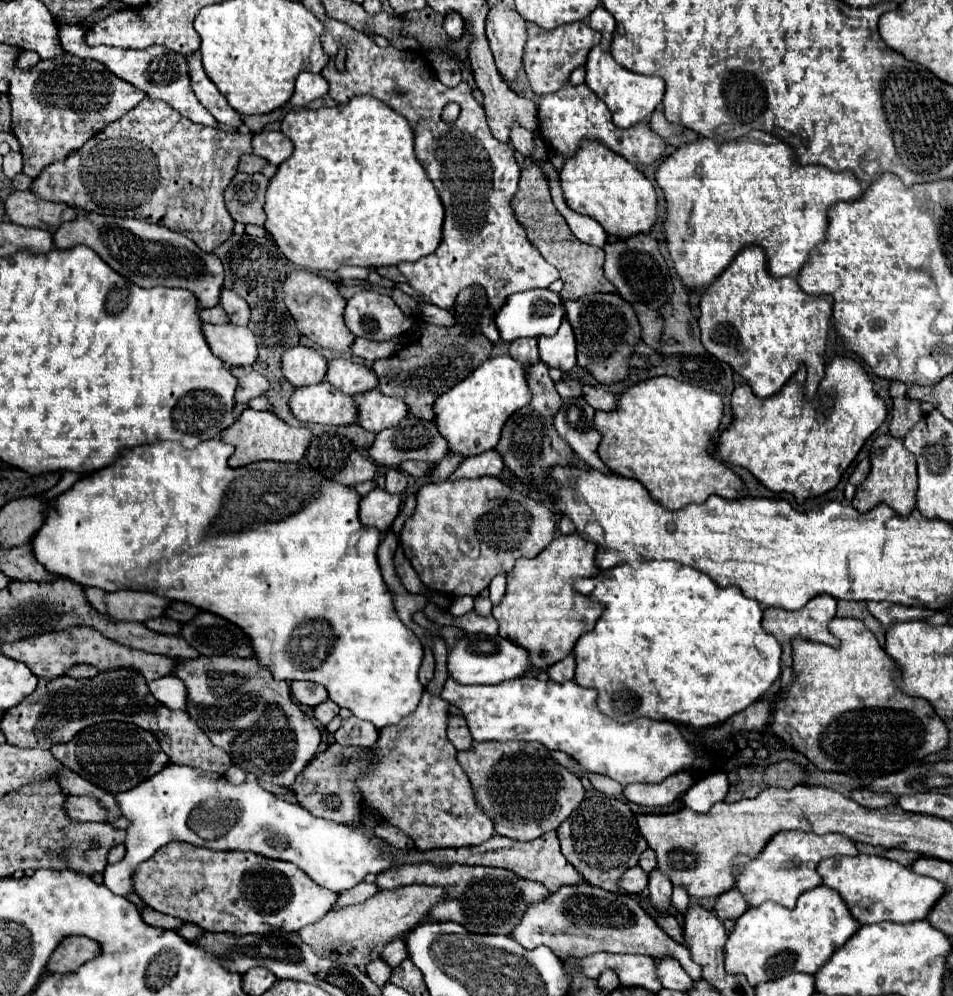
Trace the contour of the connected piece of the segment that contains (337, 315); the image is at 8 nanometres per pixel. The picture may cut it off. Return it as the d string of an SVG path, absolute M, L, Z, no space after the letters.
M295 270L293 274L287 276L283 290L285 290L285 294L283 294L285 306L289 308L291 316L297 320L299 332L309 336L311 342L315 342L323 348L329 348L335 352L349 350L355 336L349 332L349 328L345 328L345 320L343 320L345 300L341 298L337 286L331 280L311 274L311 272L305 272L305 270Z

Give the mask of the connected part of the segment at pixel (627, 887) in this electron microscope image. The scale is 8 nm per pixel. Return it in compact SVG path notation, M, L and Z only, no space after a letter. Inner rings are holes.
M633 866L623 874L621 888L627 894L639 894L639 892L643 892L647 888L647 874L641 870L641 866Z

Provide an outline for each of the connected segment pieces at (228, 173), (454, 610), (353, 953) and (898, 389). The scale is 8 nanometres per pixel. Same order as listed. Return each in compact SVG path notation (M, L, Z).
M145 98L123 118L105 126L99 134L85 142L77 152L69 154L61 162L51 164L33 180L31 190L51 202L63 202L73 208L87 212L105 212L107 216L137 218L149 224L159 224L175 232L191 236L201 250L213 252L233 234L233 218L223 204L223 190L237 174L239 156L251 154L251 136L249 134L229 134L219 128L207 128L193 124L183 118L175 108L163 104L161 100Z
M461 596L461 598L455 598L455 602L451 604L451 614L453 616L463 616L469 612L469 606L473 606L475 598L471 596Z
M421 884L399 888L397 892L381 890L377 892L377 896L371 896L361 904L327 912L319 922L301 928L297 934L321 958L329 958L333 962L343 962L353 966L367 966L373 960L373 954L375 958L381 956L385 944L389 944L391 940L399 938L405 932L411 932L427 916L429 908L441 896L443 890L433 886L421 886Z
M893 382L889 388L889 396L893 400L893 416L889 424L891 436L903 438L923 416L921 402L907 398L907 386L903 382Z

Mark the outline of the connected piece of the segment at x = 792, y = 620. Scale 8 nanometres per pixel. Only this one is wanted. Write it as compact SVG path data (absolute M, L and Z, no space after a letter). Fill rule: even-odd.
M815 596L813 600L809 600L809 604L801 610L795 612L787 612L787 610L777 610L777 608L767 608L763 614L763 628L767 634L775 636L775 640L781 644L783 648L783 656L781 656L781 688L789 688L791 682L795 682L795 672L793 672L793 638L805 638L811 642L821 642L821 644L829 644L829 646L839 646L839 640L829 632L829 622L835 618L835 608L837 608L837 600L833 600L831 596Z

